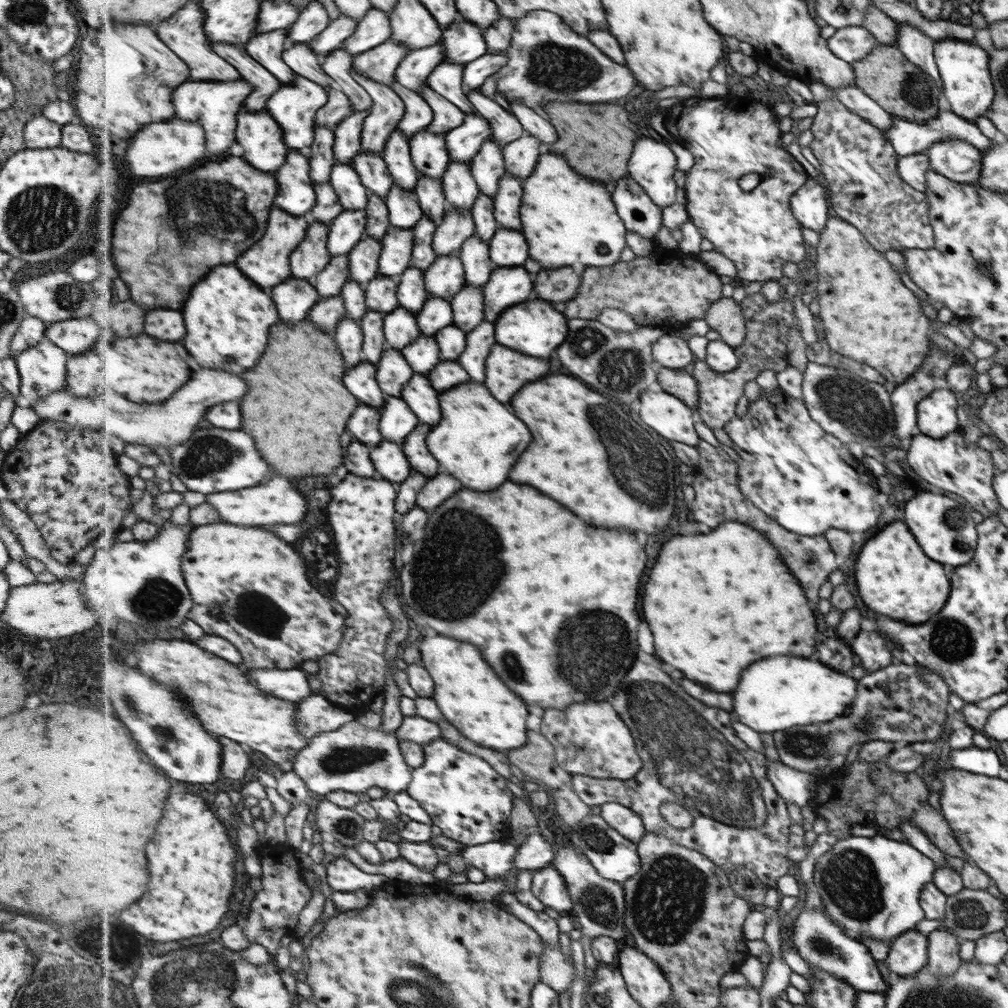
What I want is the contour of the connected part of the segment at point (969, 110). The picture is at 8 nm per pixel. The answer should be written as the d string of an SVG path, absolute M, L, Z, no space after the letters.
M957 39L935 41L932 50L935 66L941 82L941 94L944 109L974 124L979 116L984 116L993 102L991 74L987 74L987 54L975 43L966 43Z

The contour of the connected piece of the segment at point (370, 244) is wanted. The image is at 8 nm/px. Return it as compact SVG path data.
M365 235L360 244L348 255L350 256L351 280L367 285L380 274L380 256L383 243L371 235Z

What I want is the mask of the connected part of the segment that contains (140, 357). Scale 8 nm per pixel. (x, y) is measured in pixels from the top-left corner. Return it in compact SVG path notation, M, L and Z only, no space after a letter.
M119 338L111 352L109 348L103 348L99 352L99 346L93 344L91 350L85 354L66 353L65 382L63 389L73 396L95 396L103 390L115 390L119 394L125 394L133 402L149 402L157 404L173 396L185 382L191 378L189 368L189 352L179 342L163 342L157 338Z

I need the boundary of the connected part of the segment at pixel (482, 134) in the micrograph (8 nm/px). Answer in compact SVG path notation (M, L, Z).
M481 114L466 116L462 126L445 134L446 150L449 152L452 162L471 164L492 134L493 129L489 120L485 120Z

